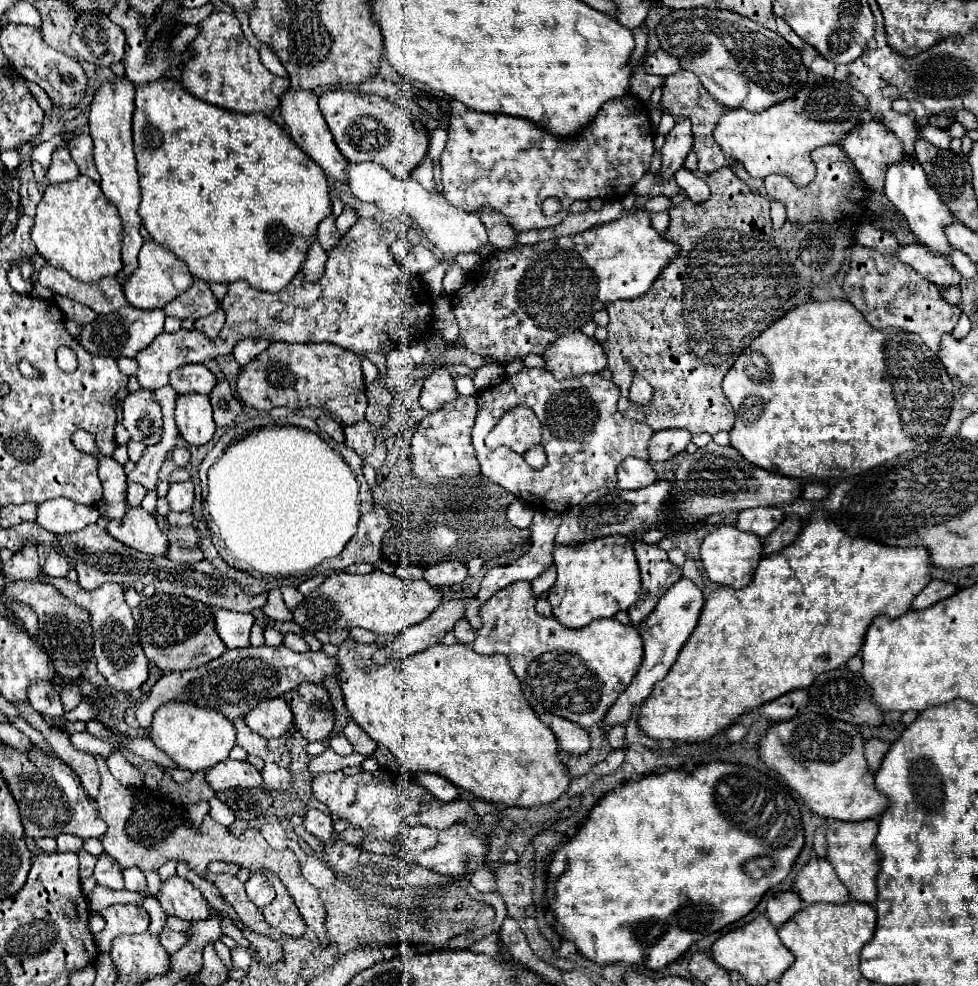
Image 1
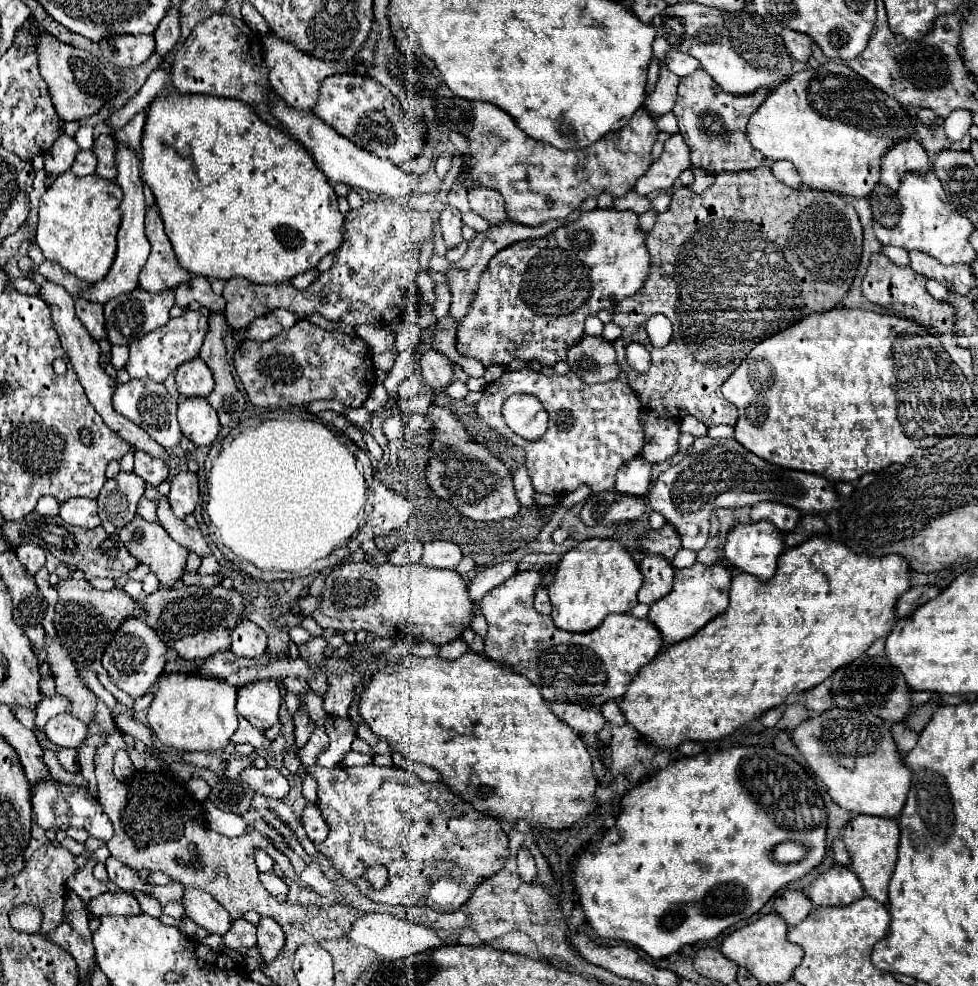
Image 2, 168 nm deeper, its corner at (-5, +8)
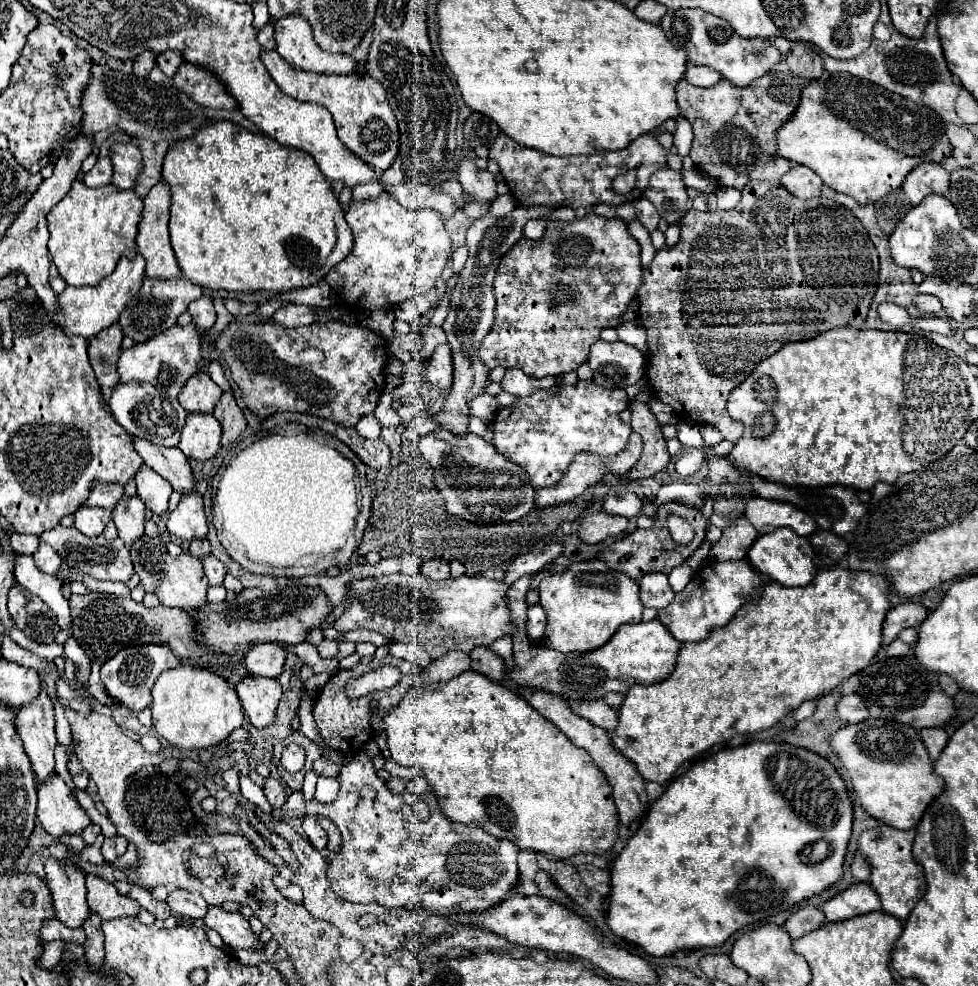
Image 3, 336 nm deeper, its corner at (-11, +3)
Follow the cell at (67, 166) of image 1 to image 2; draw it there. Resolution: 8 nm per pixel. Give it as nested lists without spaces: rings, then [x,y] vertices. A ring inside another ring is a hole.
[[[81,151],[71,167],[71,171],[79,177],[85,177],[85,175],[93,175],[95,173],[95,167],[97,167],[97,157],[93,151]]]

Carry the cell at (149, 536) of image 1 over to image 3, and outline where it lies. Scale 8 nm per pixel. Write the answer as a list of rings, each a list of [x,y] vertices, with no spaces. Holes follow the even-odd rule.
[[[143,534],[141,540],[135,540],[135,544],[131,544],[129,552],[131,552],[131,560],[135,566],[135,572],[141,578],[143,588],[147,592],[157,594],[157,598],[161,600],[163,606],[181,608],[181,610],[195,610],[207,602],[205,594],[207,594],[209,584],[203,574],[201,560],[195,558],[191,552],[181,552],[179,556],[171,556],[167,552],[161,536],[149,538],[147,534]]]

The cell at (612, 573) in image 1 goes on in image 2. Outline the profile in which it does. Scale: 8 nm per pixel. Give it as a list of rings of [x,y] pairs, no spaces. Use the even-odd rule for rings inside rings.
[[[597,539],[597,541],[583,541],[581,545],[567,551],[555,571],[553,583],[547,587],[549,601],[551,601],[551,619],[555,627],[569,631],[569,633],[585,633],[597,629],[603,619],[611,613],[629,613],[637,605],[637,591],[641,589],[641,571],[639,565],[633,561],[629,551],[621,547],[617,541],[611,539]]]

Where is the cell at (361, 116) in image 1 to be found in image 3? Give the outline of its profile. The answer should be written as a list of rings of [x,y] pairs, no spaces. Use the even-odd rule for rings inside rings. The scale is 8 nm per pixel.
[[[275,50],[262,51],[261,59],[273,80],[277,82],[277,86],[285,94],[291,94],[301,102],[319,104],[333,114],[339,140],[355,156],[365,160],[377,172],[385,172],[393,164],[399,152],[399,126],[397,126],[395,114],[391,112],[391,106],[387,104],[387,96],[379,80],[367,76],[365,72],[363,74],[355,72],[349,76],[299,72],[287,64]]]

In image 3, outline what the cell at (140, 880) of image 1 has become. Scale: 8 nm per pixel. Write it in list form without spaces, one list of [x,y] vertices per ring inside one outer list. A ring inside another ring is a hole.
[[[173,890],[167,898],[167,904],[177,918],[197,920],[197,918],[203,918],[209,910],[209,904],[205,902],[205,898],[189,890]]]

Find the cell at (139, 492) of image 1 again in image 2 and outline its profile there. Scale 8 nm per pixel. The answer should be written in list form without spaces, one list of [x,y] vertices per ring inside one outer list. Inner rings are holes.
[[[143,497],[137,507],[137,515],[147,521],[157,521],[157,501],[149,501],[147,497]]]

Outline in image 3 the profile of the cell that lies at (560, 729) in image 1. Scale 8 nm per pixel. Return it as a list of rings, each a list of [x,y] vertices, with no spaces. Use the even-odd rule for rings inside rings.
[[[591,700],[591,702],[571,702],[569,706],[575,714],[583,716],[591,724],[613,732],[617,726],[617,712],[613,712],[603,700]]]

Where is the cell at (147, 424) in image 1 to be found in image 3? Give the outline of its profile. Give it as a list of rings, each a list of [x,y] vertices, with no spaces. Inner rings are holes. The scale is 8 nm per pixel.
[[[127,382],[127,384],[119,384],[111,398],[107,400],[113,418],[131,434],[131,436],[139,436],[139,438],[147,438],[149,442],[163,446],[163,448],[173,448],[179,444],[179,432],[185,424],[187,412],[185,408],[181,408],[179,400],[171,400],[171,396],[163,396],[163,392],[159,392],[157,388],[151,388],[151,384],[143,384],[143,382]]]

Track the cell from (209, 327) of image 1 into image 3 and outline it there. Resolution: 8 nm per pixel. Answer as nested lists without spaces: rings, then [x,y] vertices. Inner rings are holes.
[[[233,390],[225,392],[219,400],[219,404],[215,406],[215,418],[221,422],[223,426],[223,438],[221,438],[221,446],[229,446],[247,426],[247,420],[243,416],[243,410],[237,406]]]

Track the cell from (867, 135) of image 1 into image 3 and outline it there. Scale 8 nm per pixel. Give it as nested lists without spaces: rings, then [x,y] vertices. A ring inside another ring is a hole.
[[[919,164],[919,168],[913,168],[907,174],[907,180],[903,180],[901,190],[907,194],[909,202],[917,206],[925,196],[929,194],[941,194],[945,196],[949,188],[949,172],[941,164]]]

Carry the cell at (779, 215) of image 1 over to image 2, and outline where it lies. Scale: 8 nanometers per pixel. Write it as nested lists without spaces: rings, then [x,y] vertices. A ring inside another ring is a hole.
[[[829,61],[817,69],[795,73],[779,87],[775,87],[765,103],[755,111],[755,115],[751,115],[747,135],[751,145],[769,161],[793,161],[807,187],[837,191],[841,195],[861,199],[867,197],[879,183],[881,159],[889,151],[889,147],[913,137],[911,125],[915,125],[915,117],[911,117],[911,113],[903,105],[899,105],[897,99],[873,87],[867,79],[853,73],[847,65]]]

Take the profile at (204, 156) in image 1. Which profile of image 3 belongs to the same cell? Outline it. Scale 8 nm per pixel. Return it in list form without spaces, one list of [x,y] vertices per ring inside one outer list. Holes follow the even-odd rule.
[[[215,120],[199,128],[195,136],[173,144],[163,158],[161,180],[171,188],[169,230],[175,258],[183,276],[203,288],[289,292],[319,282],[351,252],[351,228],[315,160],[229,120]]]

